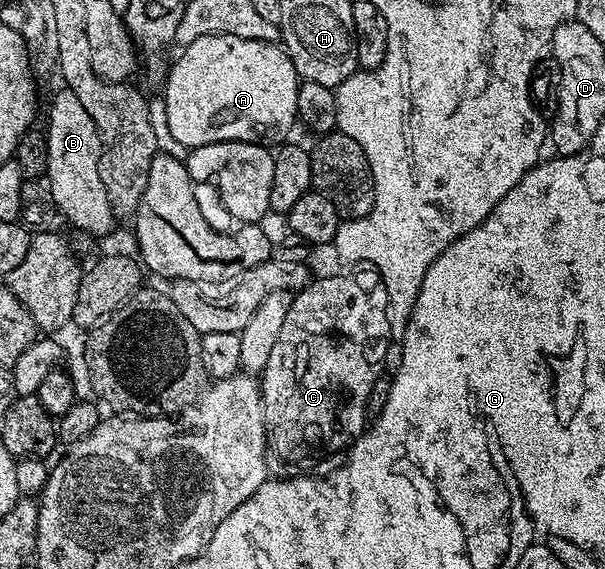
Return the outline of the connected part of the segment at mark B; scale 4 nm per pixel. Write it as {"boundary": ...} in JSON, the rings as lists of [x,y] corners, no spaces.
{"boundary":[[[66,88],[51,98],[51,108],[47,112],[47,173],[45,181],[53,192],[56,211],[63,214],[79,230],[87,234],[107,234],[117,225],[105,184],[101,184],[99,153],[101,140],[93,116],[85,112],[81,100]]]}

